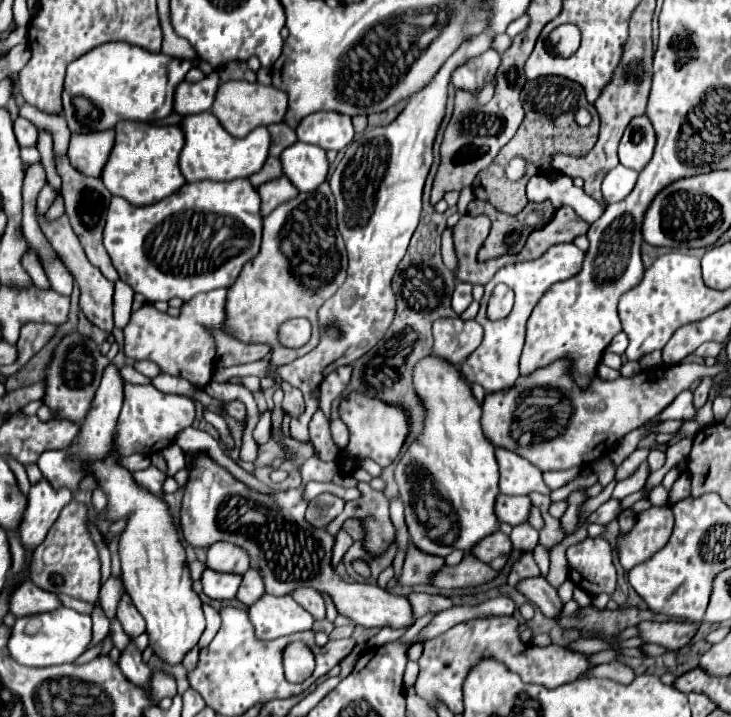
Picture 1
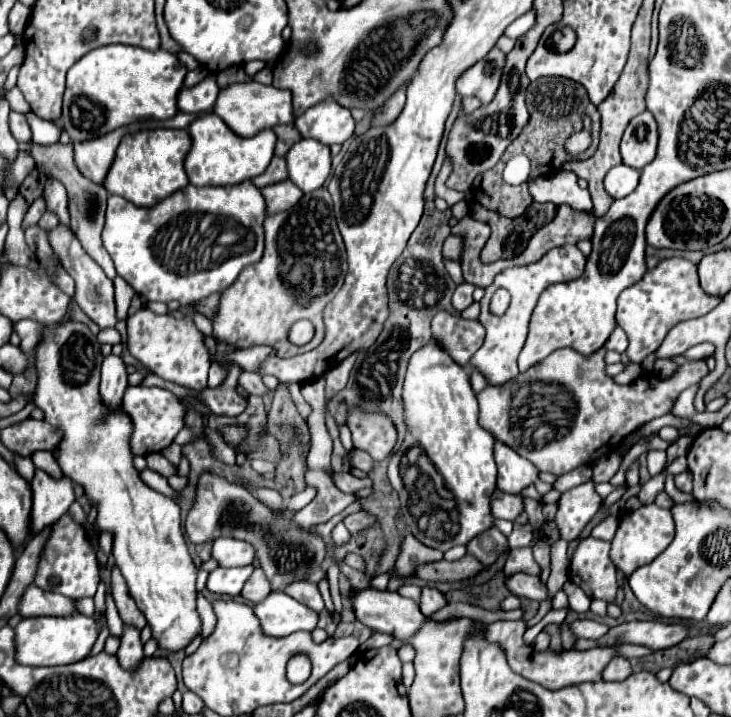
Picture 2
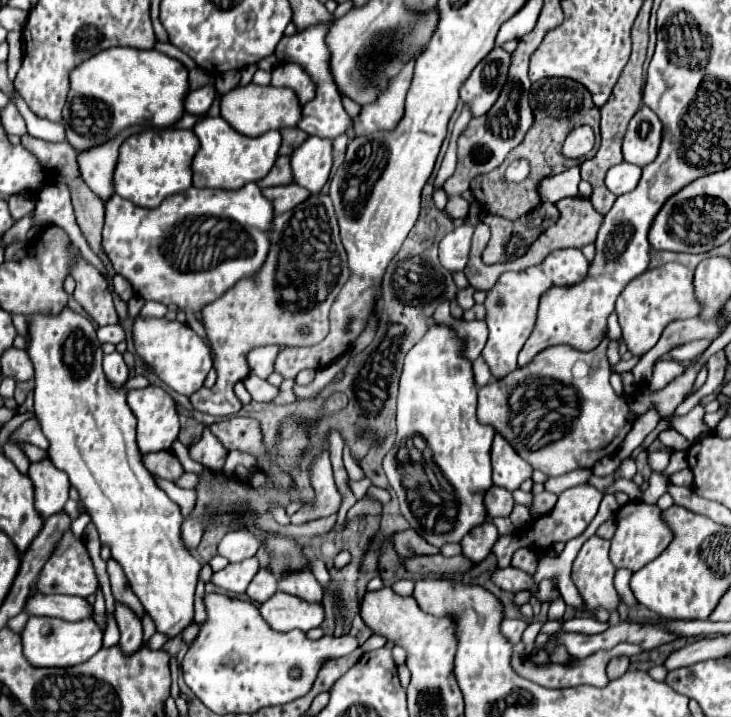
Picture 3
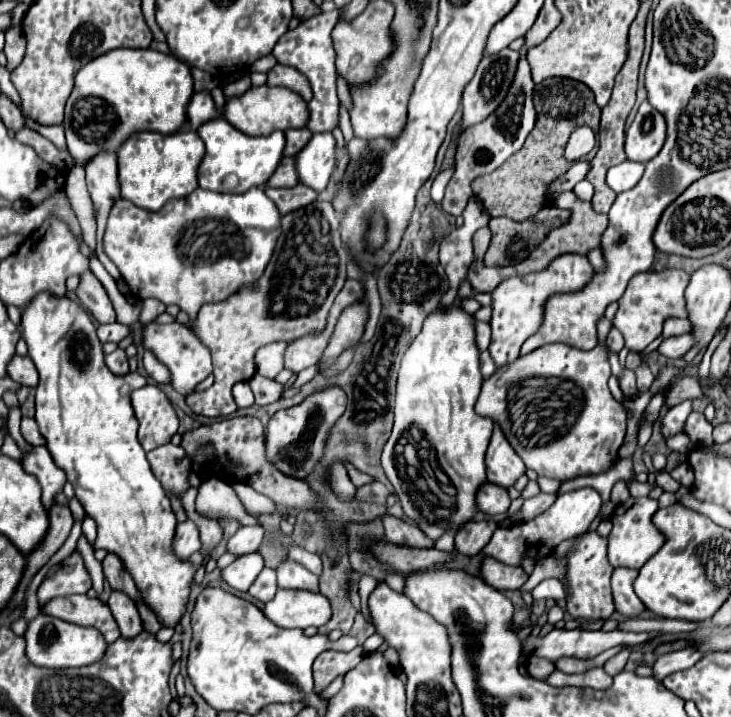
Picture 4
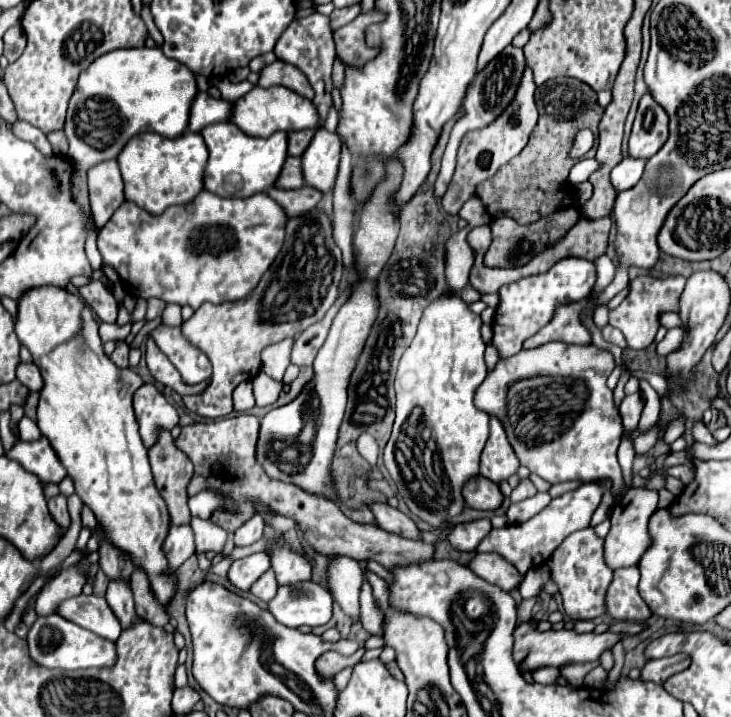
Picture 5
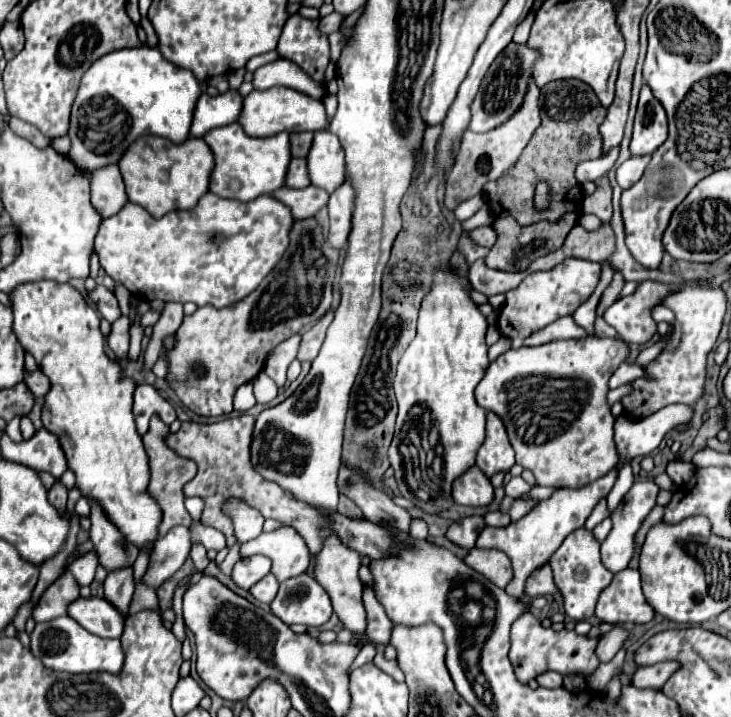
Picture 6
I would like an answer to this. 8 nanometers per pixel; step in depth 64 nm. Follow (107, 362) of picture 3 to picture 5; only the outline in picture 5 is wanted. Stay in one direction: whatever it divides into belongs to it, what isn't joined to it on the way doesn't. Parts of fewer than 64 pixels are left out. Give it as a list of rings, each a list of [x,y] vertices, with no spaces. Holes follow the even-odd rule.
[[[118,342],[116,344],[116,350],[112,352],[110,360],[118,366],[118,368],[128,368],[128,344],[126,342]]]

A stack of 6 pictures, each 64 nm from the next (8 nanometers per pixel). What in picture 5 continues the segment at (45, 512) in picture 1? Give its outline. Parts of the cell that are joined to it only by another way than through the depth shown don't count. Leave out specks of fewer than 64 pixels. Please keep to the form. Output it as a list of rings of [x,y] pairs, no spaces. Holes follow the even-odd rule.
[[[46,438],[36,442],[16,442],[8,456],[24,466],[24,470],[36,474],[42,484],[60,484],[66,476],[64,466],[56,458],[52,446]]]

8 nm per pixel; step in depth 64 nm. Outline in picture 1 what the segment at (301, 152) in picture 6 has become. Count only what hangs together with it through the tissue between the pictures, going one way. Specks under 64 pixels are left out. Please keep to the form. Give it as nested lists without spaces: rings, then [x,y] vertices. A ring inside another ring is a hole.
[[[284,122],[280,124],[270,124],[268,132],[272,134],[272,148],[270,148],[270,156],[280,156],[284,148],[288,148],[292,142],[296,142],[296,132],[286,126]]]

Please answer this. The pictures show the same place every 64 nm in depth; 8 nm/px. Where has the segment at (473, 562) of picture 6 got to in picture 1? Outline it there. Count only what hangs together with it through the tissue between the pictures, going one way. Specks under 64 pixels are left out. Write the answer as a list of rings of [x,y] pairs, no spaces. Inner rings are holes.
[[[542,576],[526,578],[518,584],[518,592],[522,592],[532,604],[536,604],[546,618],[558,618],[562,612],[562,600],[558,598],[558,590],[552,588]]]

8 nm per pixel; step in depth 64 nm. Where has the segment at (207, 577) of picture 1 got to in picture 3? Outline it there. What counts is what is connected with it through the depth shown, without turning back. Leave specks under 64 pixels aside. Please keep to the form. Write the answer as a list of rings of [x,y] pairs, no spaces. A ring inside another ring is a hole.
[[[248,558],[240,564],[228,564],[224,570],[214,572],[212,576],[212,584],[226,590],[226,592],[234,592],[234,594],[244,594],[246,586],[250,584],[250,580],[256,576],[256,572],[260,570],[258,560],[256,558]]]

